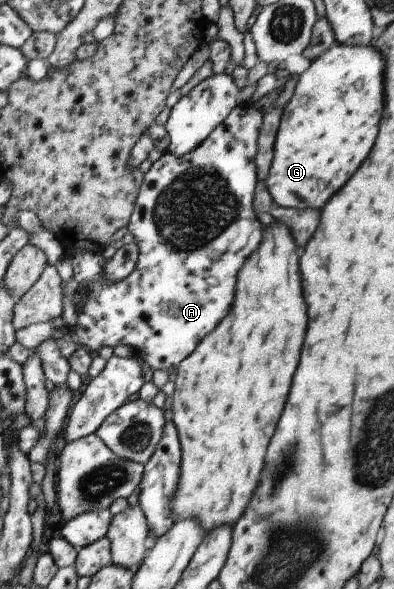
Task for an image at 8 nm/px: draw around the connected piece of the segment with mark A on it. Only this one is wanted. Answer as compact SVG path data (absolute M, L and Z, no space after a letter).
M241 102L237 108L227 117L227 121L223 121L223 125L219 125L219 129L215 129L215 133L211 135L197 148L195 153L187 153L187 157L177 157L174 153L163 155L147 173L147 181L143 183L143 193L137 197L133 213L131 213L131 221L127 225L127 231L134 236L134 241L139 244L140 256L137 267L133 273L119 281L111 281L107 279L102 271L103 265L106 263L103 256L93 252L83 252L72 257L71 264L75 277L73 280L77 283L77 293L83 295L82 302L75 304L78 311L76 325L72 328L73 337L81 344L93 351L101 351L103 347L117 345L128 345L133 349L134 353L143 358L154 370L173 369L178 367L199 347L199 344L214 332L219 325L219 321L223 321L235 303L235 293L237 293L237 279L239 279L239 271L242 271L243 265L247 263L249 255L255 253L255 249L259 249L261 237L264 235L263 225L253 209L253 201L255 201L255 189L257 189L257 165L255 165L255 155L257 155L257 141L262 135L263 115L264 111L255 109L252 103Z

